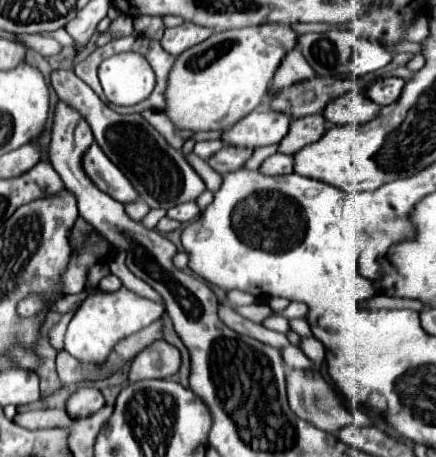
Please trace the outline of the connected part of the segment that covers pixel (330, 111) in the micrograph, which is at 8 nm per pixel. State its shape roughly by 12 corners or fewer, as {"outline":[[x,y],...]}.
{"outline":[[345,93],[323,111],[329,125],[361,125],[381,107]]}

